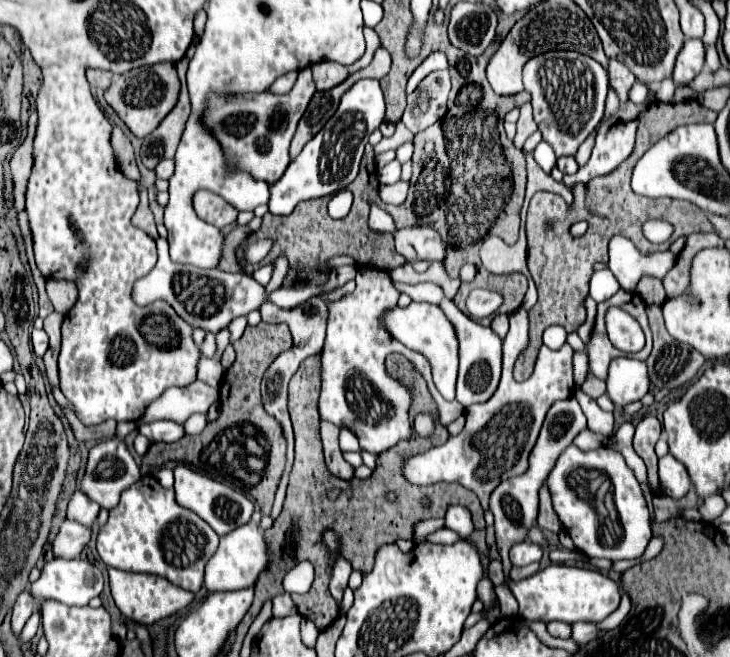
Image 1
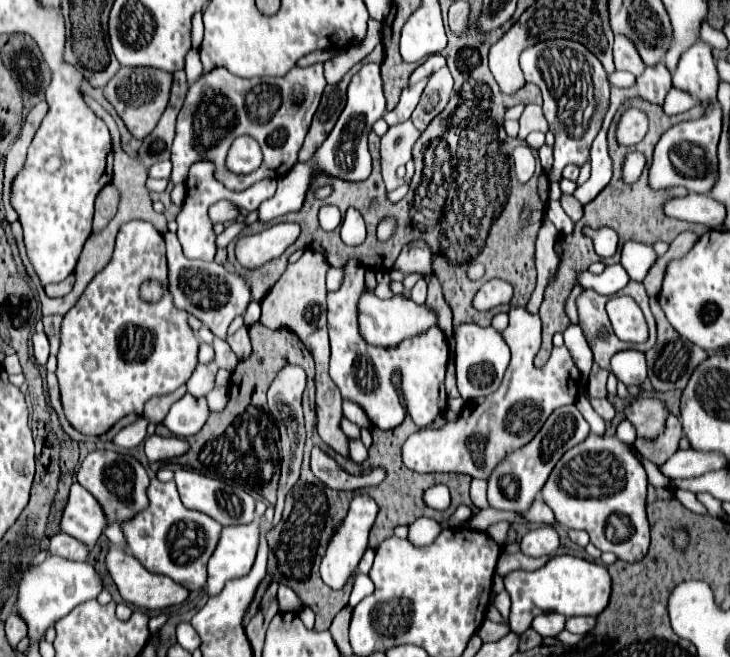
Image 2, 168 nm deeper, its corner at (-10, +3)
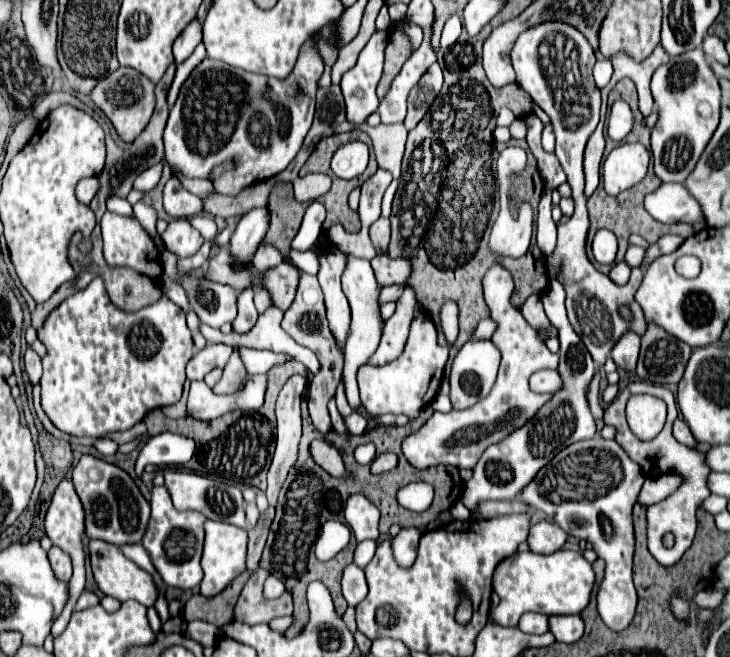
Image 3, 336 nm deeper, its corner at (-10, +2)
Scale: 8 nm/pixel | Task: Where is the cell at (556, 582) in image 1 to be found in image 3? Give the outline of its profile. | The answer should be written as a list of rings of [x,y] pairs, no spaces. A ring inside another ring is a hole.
[[[531,550],[517,552],[517,554],[509,556],[507,560],[503,560],[493,572],[493,590],[499,594],[501,602],[499,602],[499,606],[491,608],[491,618],[497,624],[503,624],[503,626],[517,626],[519,616],[523,612],[539,612],[539,614],[545,614],[545,616],[551,616],[551,614],[579,614],[589,604],[593,582],[595,582],[595,574],[591,572],[591,564],[581,556],[581,552],[557,550],[553,554],[547,554],[547,556],[545,554],[535,554]]]

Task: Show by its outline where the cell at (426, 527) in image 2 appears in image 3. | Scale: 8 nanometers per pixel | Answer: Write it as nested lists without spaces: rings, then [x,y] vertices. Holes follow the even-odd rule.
[[[403,528],[395,538],[391,538],[393,558],[401,568],[409,568],[415,562],[419,536],[421,532],[417,528]]]

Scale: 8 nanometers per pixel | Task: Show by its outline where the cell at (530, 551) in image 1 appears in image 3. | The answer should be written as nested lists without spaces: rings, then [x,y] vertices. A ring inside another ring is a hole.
[[[541,520],[531,526],[529,532],[529,548],[537,554],[553,554],[557,552],[567,540],[567,532],[549,520]]]

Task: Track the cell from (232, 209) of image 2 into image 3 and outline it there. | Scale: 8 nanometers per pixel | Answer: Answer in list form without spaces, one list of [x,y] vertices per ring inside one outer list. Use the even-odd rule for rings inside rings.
[[[169,178],[163,188],[163,208],[171,218],[191,218],[203,210],[201,198],[181,186],[177,178]]]

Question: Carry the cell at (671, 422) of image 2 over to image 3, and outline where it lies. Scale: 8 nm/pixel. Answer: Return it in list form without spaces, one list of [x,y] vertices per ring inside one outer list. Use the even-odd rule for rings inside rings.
[[[677,418],[675,422],[673,422],[673,436],[675,436],[675,440],[679,442],[679,444],[685,444],[685,446],[697,446],[697,440],[695,440],[695,436],[691,434],[691,430],[689,430],[689,426],[687,426],[687,422],[683,420],[683,418]]]

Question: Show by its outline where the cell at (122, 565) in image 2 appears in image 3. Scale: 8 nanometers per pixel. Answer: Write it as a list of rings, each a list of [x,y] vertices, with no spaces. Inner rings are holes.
[[[89,540],[87,548],[89,548],[89,562],[91,562],[93,578],[95,578],[97,586],[99,586],[99,590],[105,596],[117,598],[119,602],[137,600],[143,606],[153,606],[155,604],[155,600],[157,600],[157,586],[153,584],[153,578],[145,570],[141,570],[137,564],[133,564],[129,558],[125,558],[121,548],[111,546],[111,544],[103,542],[103,540]]]

